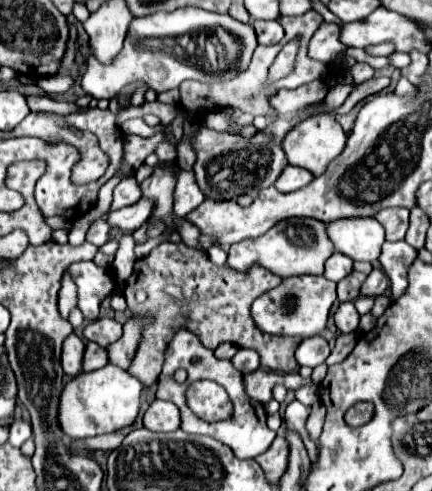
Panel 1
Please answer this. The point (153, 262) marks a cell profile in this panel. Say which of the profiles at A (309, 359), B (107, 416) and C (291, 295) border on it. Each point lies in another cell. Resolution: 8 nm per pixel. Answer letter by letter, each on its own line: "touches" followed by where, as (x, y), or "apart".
A: touches (294, 353)
B: touches (137, 378)
C: touches (259, 327)

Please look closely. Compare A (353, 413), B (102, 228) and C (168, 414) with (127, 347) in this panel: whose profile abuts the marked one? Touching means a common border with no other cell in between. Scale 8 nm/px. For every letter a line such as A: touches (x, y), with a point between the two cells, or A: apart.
A: apart
B: apart
C: apart

